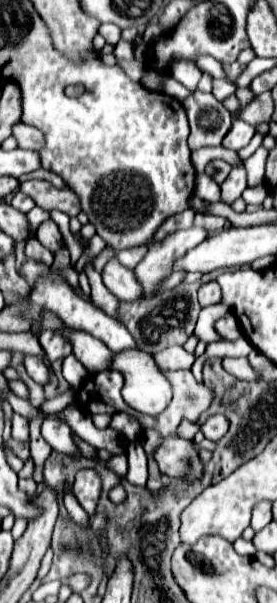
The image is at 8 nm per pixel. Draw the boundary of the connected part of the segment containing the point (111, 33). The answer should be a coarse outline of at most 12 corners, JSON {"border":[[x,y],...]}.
{"border":[[102,24],[98,32],[108,44],[120,40],[120,28],[116,24]]}

